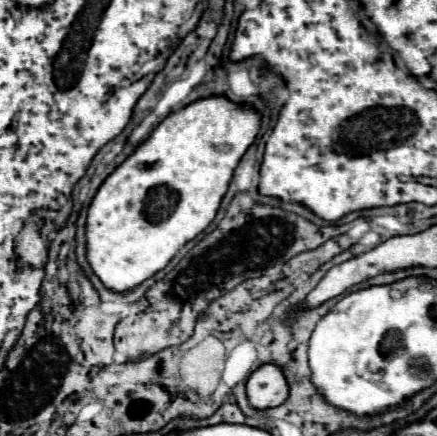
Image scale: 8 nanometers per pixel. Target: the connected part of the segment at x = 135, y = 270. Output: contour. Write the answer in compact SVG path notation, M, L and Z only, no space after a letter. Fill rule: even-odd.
M210 95L170 113L146 141L134 149L100 185L86 219L88 261L100 281L112 291L128 291L164 269L182 245L202 233L228 191L232 173L260 131L260 113L252 105L240 105L226 95Z

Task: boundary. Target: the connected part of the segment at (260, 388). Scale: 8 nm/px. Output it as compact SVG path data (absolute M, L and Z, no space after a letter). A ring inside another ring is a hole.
M264 363L246 381L248 403L254 409L270 409L284 403L289 395L289 385L284 373L274 363Z

